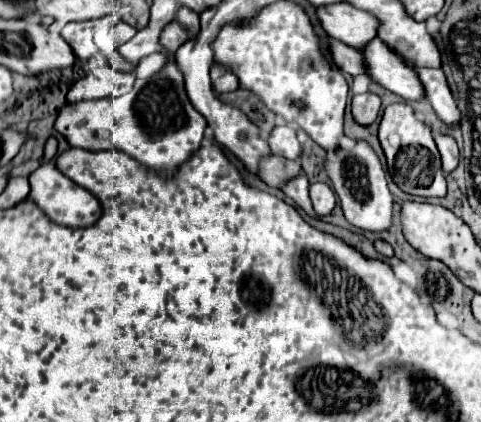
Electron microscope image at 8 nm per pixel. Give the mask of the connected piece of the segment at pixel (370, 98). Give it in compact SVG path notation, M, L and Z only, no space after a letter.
M365 92L365 94L357 94L353 96L353 102L351 102L351 108L353 108L353 118L357 124L373 124L377 114L379 114L379 108L381 108L381 98L373 92Z

